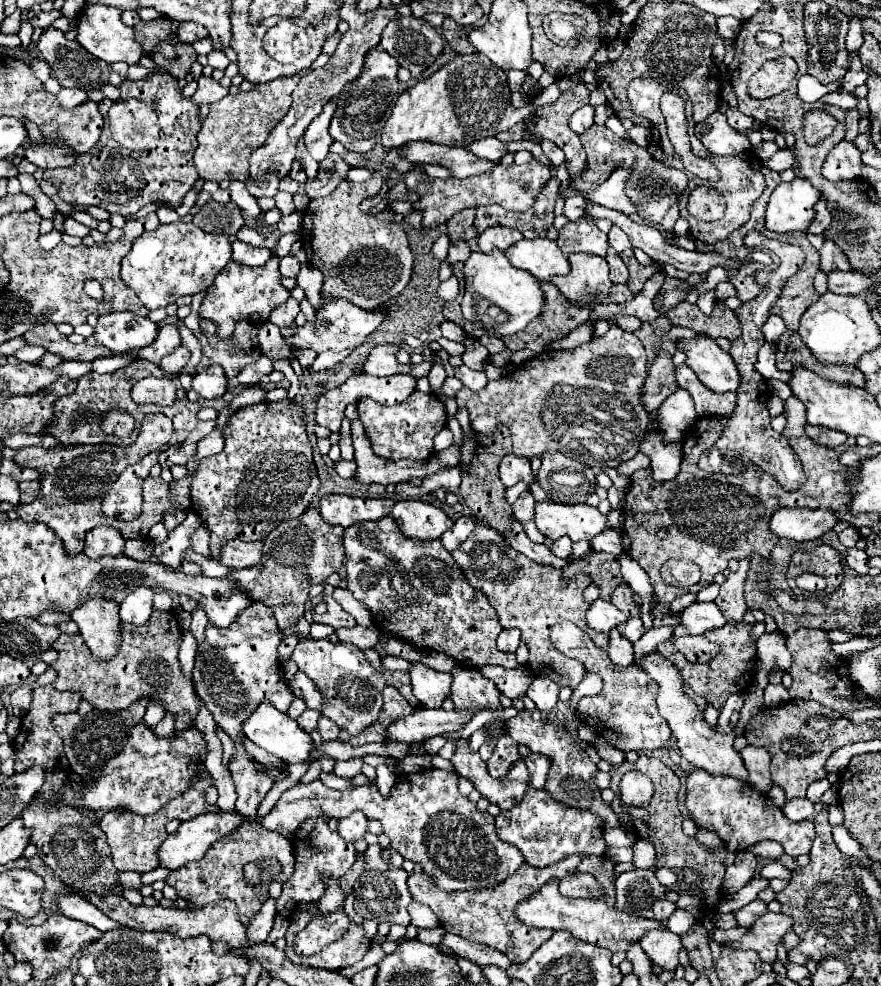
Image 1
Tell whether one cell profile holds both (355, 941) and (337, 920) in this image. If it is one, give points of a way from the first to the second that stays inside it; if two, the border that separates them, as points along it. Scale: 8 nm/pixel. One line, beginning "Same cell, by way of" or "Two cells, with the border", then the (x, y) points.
Two cells, with the border (294, 953), (305, 956), (319, 953), (324, 947), (336, 942), (346, 931), (349, 931), (351, 924), (353, 924)

